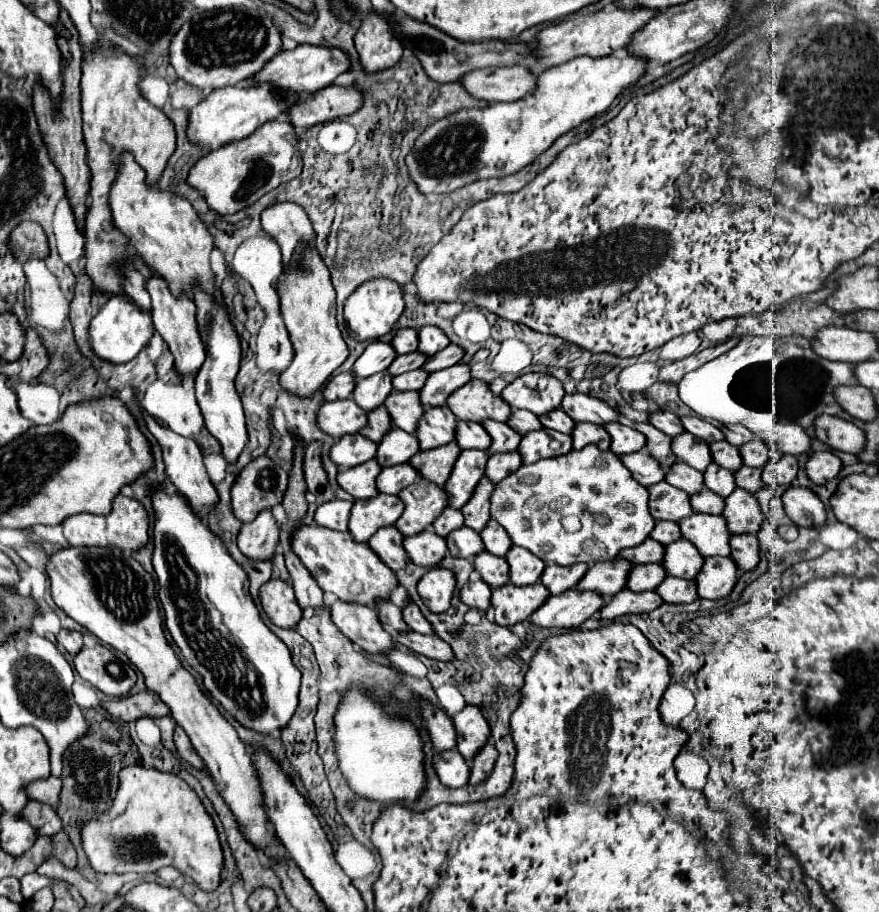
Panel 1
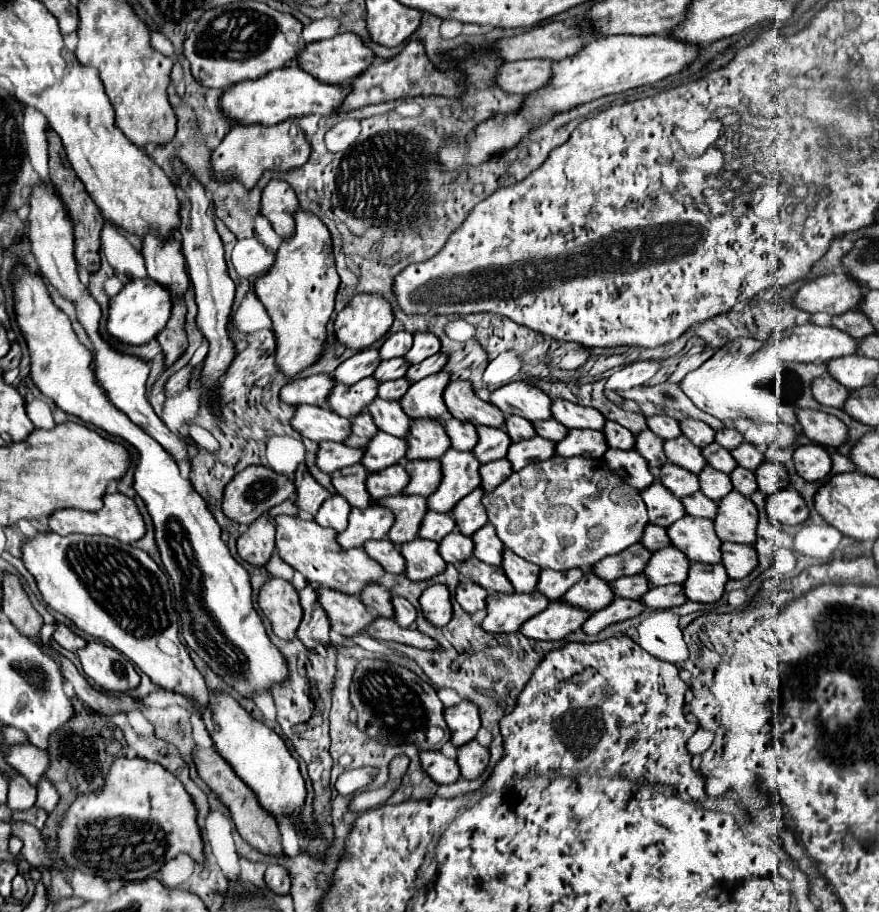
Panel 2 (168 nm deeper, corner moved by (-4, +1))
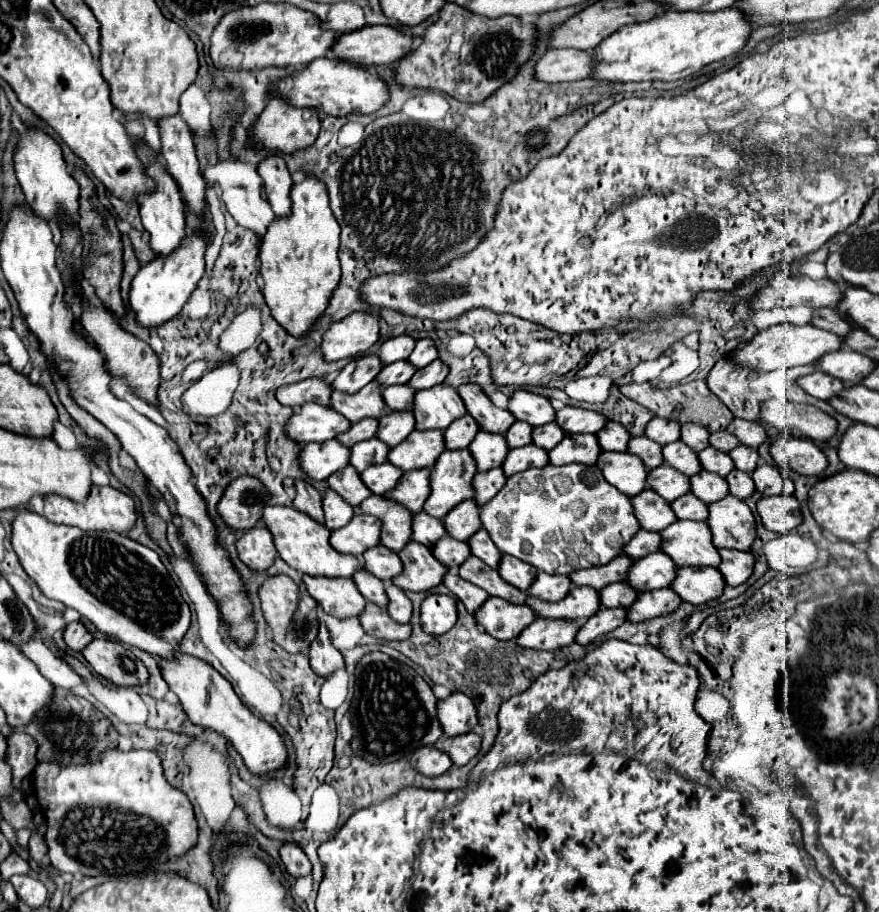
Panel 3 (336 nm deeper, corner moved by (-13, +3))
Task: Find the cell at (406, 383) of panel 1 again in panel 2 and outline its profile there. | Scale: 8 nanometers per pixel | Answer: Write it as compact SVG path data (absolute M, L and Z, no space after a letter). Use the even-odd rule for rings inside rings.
M405 377L395 379L395 381L385 381L385 383L379 385L379 397L389 399L389 401L393 401L393 399L399 401L407 393L409 387L411 387L411 381L407 381Z

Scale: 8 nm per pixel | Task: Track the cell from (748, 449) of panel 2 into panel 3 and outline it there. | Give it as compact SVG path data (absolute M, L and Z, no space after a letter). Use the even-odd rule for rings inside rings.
M746 445L734 447L728 455L732 457L734 467L740 469L740 471L744 471L744 473L752 473L756 469L756 465L758 465L758 453L756 453L756 449L750 449Z

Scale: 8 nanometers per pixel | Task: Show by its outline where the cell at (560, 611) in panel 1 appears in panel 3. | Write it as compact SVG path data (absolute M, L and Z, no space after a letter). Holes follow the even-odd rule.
M536 619L516 637L516 645L524 649L554 651L554 649L570 645L574 641L576 631L578 631L576 621Z

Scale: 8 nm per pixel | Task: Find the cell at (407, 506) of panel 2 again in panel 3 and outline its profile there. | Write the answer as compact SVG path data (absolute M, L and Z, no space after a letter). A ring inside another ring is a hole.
M370 495L368 499L364 499L364 503L360 503L358 513L380 519L380 523L382 523L380 543L384 547L388 547L390 551L398 553L410 541L412 513L406 507L402 507L400 503L392 503L390 499Z

